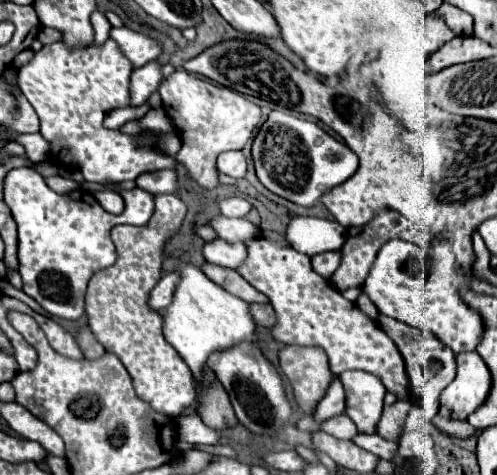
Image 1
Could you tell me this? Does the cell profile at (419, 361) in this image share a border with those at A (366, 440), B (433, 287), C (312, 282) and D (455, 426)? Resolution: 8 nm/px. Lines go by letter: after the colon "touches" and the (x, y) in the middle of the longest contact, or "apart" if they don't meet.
A: apart
B: touches (419, 329)
C: touches (395, 346)
D: apart

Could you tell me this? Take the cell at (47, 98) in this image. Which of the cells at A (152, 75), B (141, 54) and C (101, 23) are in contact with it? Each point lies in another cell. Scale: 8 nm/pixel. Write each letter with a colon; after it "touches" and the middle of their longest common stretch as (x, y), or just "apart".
A: touches (128, 86)
B: touches (121, 51)
C: touches (102, 43)

